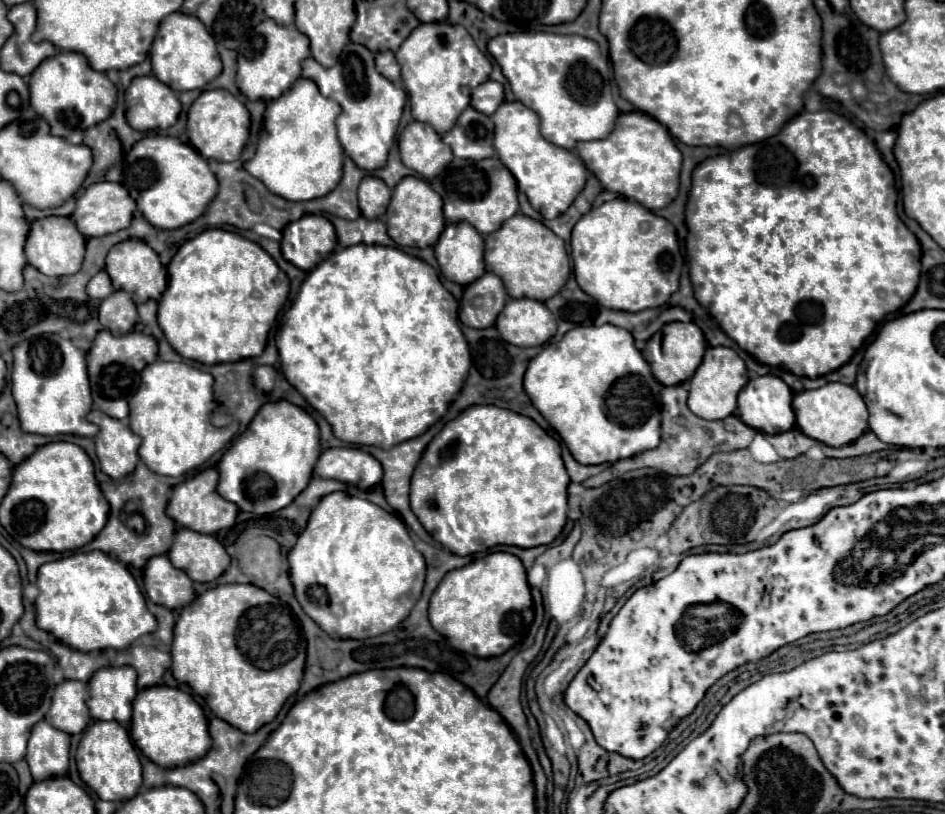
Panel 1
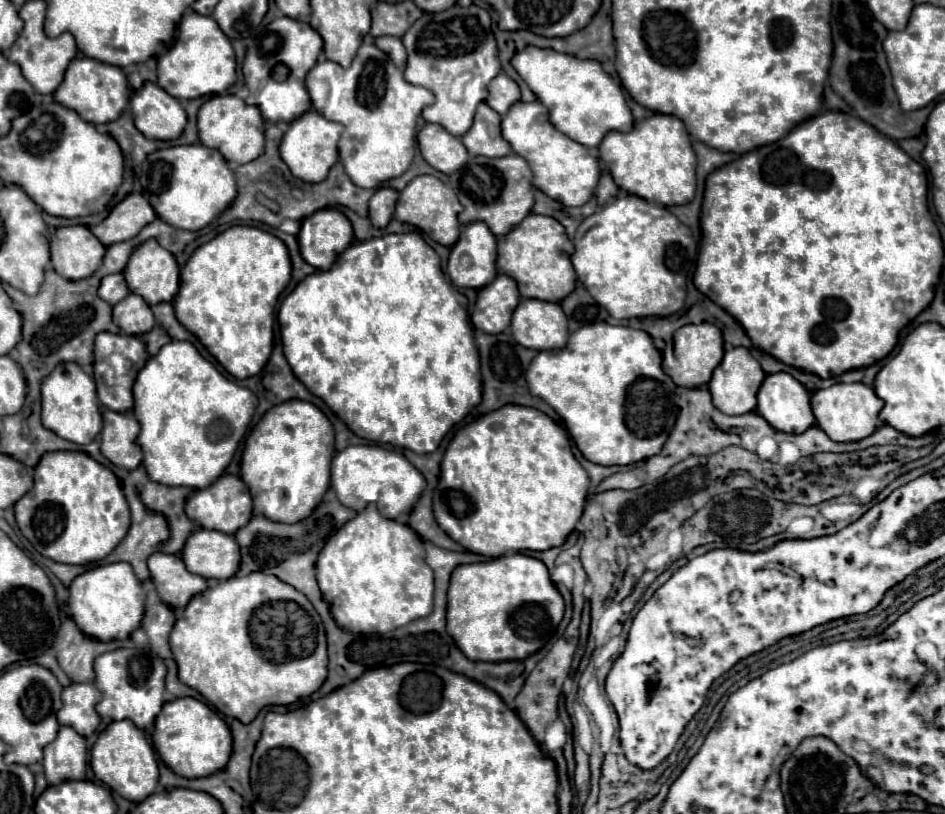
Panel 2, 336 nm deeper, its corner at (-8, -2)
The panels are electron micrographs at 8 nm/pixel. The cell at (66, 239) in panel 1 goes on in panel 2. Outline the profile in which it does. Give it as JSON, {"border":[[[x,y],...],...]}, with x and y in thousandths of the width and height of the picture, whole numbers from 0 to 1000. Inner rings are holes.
{"border":[[[92,278],[60,280],[54,292],[54,324],[71,344],[96,339],[109,322],[111,302]]]}

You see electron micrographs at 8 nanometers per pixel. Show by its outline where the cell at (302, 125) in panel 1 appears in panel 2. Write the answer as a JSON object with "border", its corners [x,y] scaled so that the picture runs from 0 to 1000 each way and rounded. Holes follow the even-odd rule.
{"border":[[[327,135],[306,152],[306,160],[302,162],[295,182],[297,194],[308,206],[310,216],[323,224],[340,224],[346,219],[348,206],[357,199],[357,174],[361,165],[363,165],[363,155],[359,155],[359,150],[350,150],[342,145],[335,135]]]}

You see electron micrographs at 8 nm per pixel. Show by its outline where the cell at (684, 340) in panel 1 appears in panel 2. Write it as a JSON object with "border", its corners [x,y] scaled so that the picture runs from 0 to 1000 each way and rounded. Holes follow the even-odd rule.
{"border":[[[727,398],[713,409],[702,430],[701,452],[716,474],[738,477],[752,467],[754,455],[765,440],[765,413],[757,398]]]}

